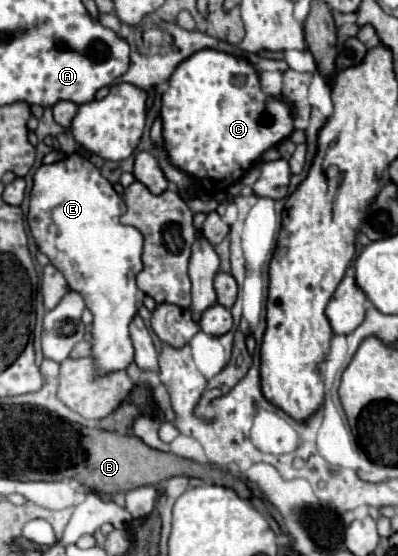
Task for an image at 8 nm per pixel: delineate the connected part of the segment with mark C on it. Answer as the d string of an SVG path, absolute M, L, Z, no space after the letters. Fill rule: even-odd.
M203 48L193 56L185 58L175 72L171 74L167 88L161 94L161 118L163 118L163 142L167 150L169 162L183 170L187 176L193 178L195 184L203 188L203 182L223 182L235 184L239 182L255 162L273 148L275 144L283 142L293 132L293 106L281 98L269 96L263 92L259 82L259 72L253 64L245 58Z

